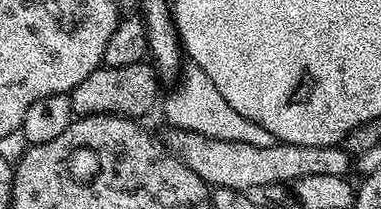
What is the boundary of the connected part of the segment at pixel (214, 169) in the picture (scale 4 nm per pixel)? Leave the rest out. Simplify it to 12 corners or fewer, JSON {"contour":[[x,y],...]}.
{"contour":[[168,130],[167,150],[212,188],[255,193],[329,173],[343,145],[249,145]]}

